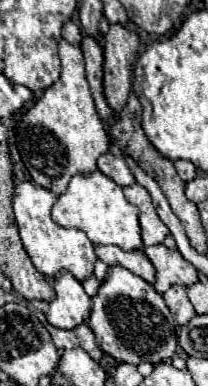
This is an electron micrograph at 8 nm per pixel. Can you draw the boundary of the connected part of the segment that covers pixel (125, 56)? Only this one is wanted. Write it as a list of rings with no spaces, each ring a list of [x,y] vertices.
[[[110,25],[104,45],[104,97],[114,111],[126,105],[130,87],[128,79],[136,61],[140,41],[138,35],[122,25]]]

